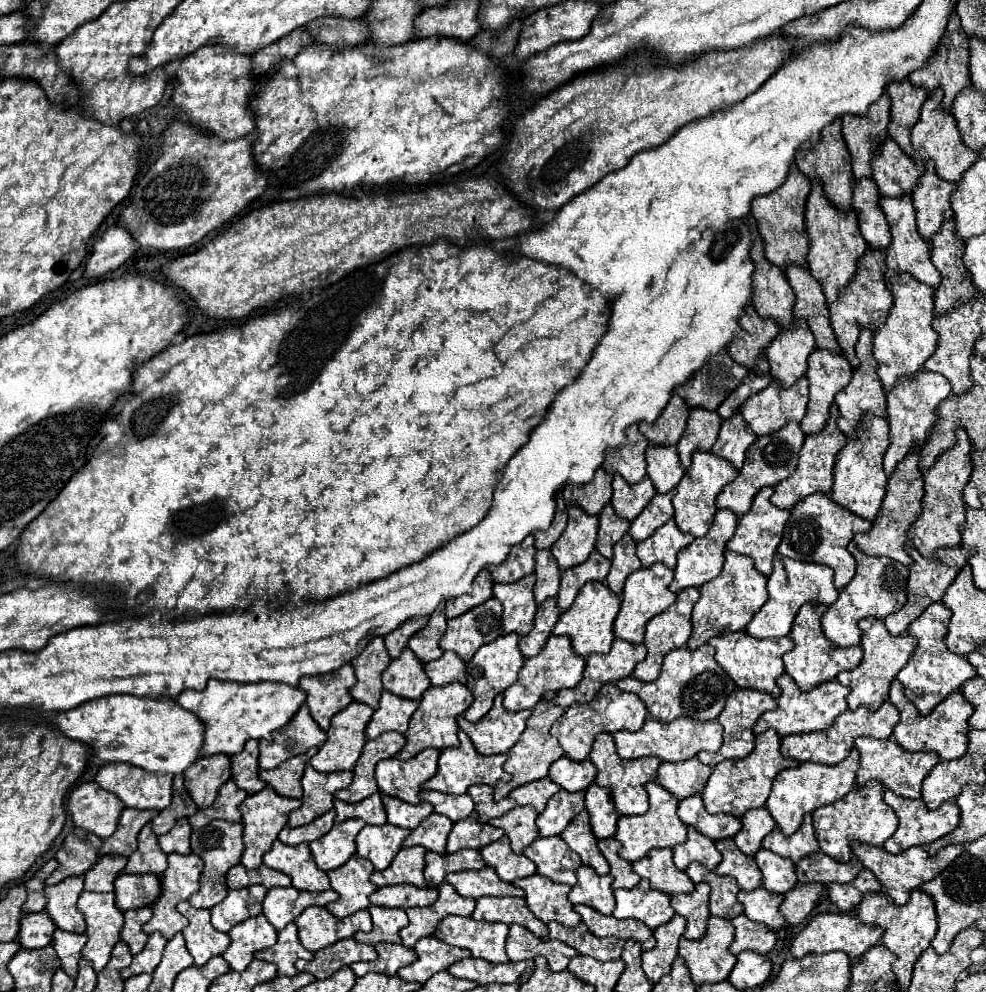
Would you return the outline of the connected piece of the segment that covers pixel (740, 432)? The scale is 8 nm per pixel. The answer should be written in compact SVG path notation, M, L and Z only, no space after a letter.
M737 412L735 416L731 416L731 420L723 420L719 438L713 444L711 452L719 458L729 460L739 470L745 460L745 450L755 442L755 438L757 436L751 434L751 428L743 420L741 412Z

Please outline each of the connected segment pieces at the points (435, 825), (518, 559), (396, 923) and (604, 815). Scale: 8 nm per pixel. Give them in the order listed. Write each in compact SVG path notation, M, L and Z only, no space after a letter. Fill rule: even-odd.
M431 814L427 816L427 820L423 820L419 824L419 828L415 828L405 840L403 840L403 848L409 846L423 846L427 850L445 854L445 844L447 844L447 836L453 828L453 822L447 820L447 816L441 814Z
M527 536L521 544L517 544L511 550L505 562L501 562L499 566L491 566L489 572L495 582L509 584L531 574L533 568L535 568L535 546L533 546L533 536Z
M369 906L373 918L373 930L363 934L357 932L353 938L363 944L375 946L377 942L401 944L399 930L407 926L407 914L403 908L385 908L385 906Z
M591 784L585 790L585 806L591 814L591 828L597 838L611 838L617 830L617 818L609 788L601 788L597 784Z

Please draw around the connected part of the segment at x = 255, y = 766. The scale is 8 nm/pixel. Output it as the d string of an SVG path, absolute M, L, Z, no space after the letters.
M249 740L243 748L243 752L231 756L231 770L233 780L239 788L247 790L249 794L255 794L265 788L265 782L259 780L259 744L257 740Z

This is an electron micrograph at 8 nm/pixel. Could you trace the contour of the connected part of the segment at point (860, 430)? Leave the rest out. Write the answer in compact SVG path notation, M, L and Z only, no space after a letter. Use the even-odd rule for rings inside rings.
M863 416L855 432L857 432L857 438L847 438L845 448L837 452L837 460L833 468L831 498L843 508L851 510L853 514L867 520L875 520L887 488L883 454L889 446L889 422L879 416Z

